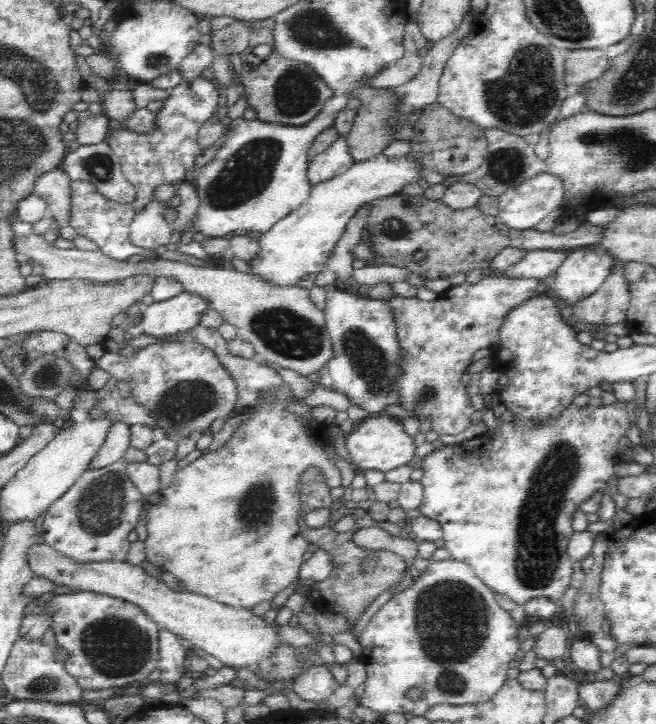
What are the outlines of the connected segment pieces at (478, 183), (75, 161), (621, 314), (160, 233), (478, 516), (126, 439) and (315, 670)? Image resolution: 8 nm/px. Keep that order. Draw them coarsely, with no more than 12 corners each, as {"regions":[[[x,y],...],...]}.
{"regions":[[[484,129],[487,157],[465,177],[482,195],[497,196],[544,173],[522,137]],[[107,142],[69,151],[61,169],[108,200],[130,204],[137,190]],[[616,264],[572,317],[606,328],[624,323],[629,282]],[[154,199],[134,215],[129,239],[153,251],[170,243],[168,202]],[[636,404],[570,406],[424,458],[444,548],[524,606]],[[111,422],[89,468],[110,466],[131,447],[131,424]],[[319,662],[295,678],[293,691],[322,704],[339,685]]]}

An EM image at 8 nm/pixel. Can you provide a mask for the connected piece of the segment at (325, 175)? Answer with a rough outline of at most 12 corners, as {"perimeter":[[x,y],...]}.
{"perimeter":[[346,136],[309,162],[313,185],[348,170],[354,162]]}

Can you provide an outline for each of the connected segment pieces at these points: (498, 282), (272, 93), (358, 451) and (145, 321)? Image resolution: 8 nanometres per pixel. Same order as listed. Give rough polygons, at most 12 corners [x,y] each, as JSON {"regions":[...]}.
{"regions":[[[491,273],[433,301],[389,300],[401,407],[454,436],[475,411],[461,377],[536,279]],[[272,28],[251,29],[240,82],[256,118],[302,126],[334,95],[307,64],[273,51]],[[386,413],[347,433],[349,462],[386,473],[408,465],[413,436]],[[182,291],[143,307],[139,328],[162,339],[194,328],[207,298]]]}

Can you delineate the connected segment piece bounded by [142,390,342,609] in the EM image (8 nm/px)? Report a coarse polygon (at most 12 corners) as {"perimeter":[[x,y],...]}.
{"perimeter":[[268,392],[142,497],[145,560],[238,608],[299,578],[327,426]]}

